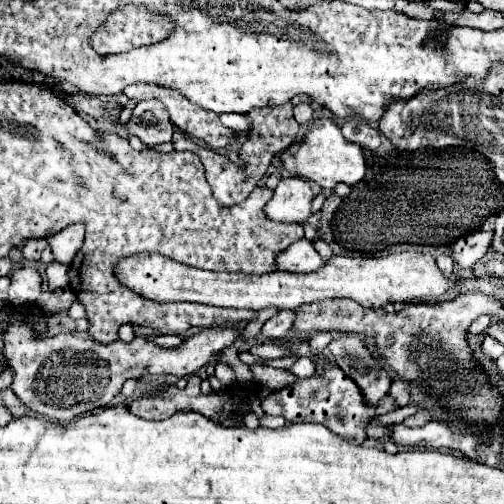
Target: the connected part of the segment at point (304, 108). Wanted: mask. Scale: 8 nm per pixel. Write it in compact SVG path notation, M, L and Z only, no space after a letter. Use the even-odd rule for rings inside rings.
M300 103L294 107L294 119L298 123L308 123L308 121L312 121L312 117L314 117L314 109L310 103Z

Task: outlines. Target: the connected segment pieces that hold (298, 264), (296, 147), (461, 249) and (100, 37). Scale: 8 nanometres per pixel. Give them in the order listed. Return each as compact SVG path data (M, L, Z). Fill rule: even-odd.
M300 239L292 243L284 253L276 255L276 267L284 271L316 271L320 265L324 265L324 259L314 251L312 243L306 239Z
M326 117L314 119L310 123L310 129L306 129L304 139L292 143L284 151L282 163L292 175L310 179L310 181L318 183L322 189L334 189L338 183L346 183L352 187L352 185L360 183L366 175L364 149L356 143L346 141L340 133L340 127L332 119L326 119Z
M492 231L468 233L468 237L460 237L460 241L454 241L454 243L452 243L450 257L454 259L454 263L456 263L462 271L466 271L466 269L474 267L480 259L486 257L490 239L492 239Z
M124 5L124 7L118 7L116 11L112 11L106 17L106 21L96 29L96 33L92 33L90 45L100 55L114 55L126 52L132 47L158 43L158 41L170 37L172 31L174 31L174 23L170 21L168 15L156 13L156 11L152 13L152 11L148 11L146 7L140 7L140 5Z

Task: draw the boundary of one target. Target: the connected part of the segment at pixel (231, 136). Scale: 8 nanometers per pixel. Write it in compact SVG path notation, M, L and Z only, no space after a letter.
M138 83L138 85L128 85L128 89L124 89L124 95L130 97L130 99L136 99L136 101L142 101L142 99L158 99L158 101L162 101L162 103L168 107L168 111L170 111L172 123L174 123L180 131L184 131L186 135L190 135L190 137L194 137L194 139L204 141L204 143L206 143L208 147L212 147L212 149L228 147L228 145L232 145L232 143L236 141L236 131L224 127L216 113L204 111L204 109L200 109L198 105L192 105L182 93L176 93L176 91L168 89L168 87Z

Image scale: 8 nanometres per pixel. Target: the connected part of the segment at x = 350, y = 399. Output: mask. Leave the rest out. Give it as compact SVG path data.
M314 355L314 365L316 365L316 373L310 379L304 381L296 381L280 391L272 391L264 401L262 401L262 409L268 415L282 415L286 421L290 417L288 407L298 405L300 413L304 415L304 419L298 421L310 421L310 423L322 423L324 427L328 427L332 433L338 433L340 437L348 437L350 443L360 445L366 439L366 425L376 419L382 417L390 411L398 409L398 403L386 395L382 397L376 405L368 405L368 401L364 399L360 387L334 363L330 363L326 357L322 355Z

